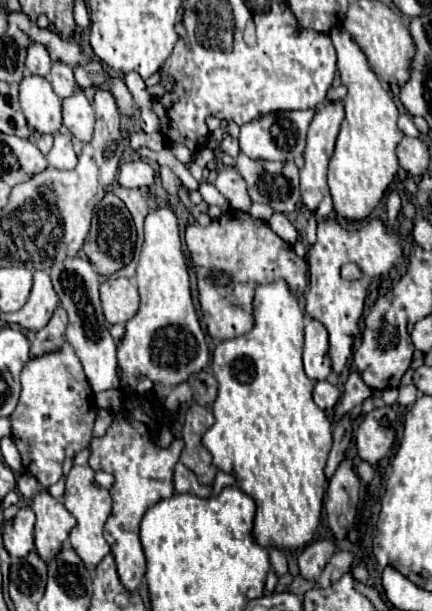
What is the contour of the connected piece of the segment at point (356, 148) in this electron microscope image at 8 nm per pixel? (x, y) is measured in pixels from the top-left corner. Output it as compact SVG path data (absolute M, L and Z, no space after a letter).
M333 28L329 36L337 50L337 70L341 76L341 84L347 88L347 96L343 98L345 120L341 122L335 154L329 160L327 180L335 212L343 218L361 220L371 214L371 210L379 204L387 186L391 184L399 168L395 148L405 134L397 128L399 110L393 102L393 96L383 88L375 72L369 68L367 56L363 54L361 46L351 38L347 30Z

